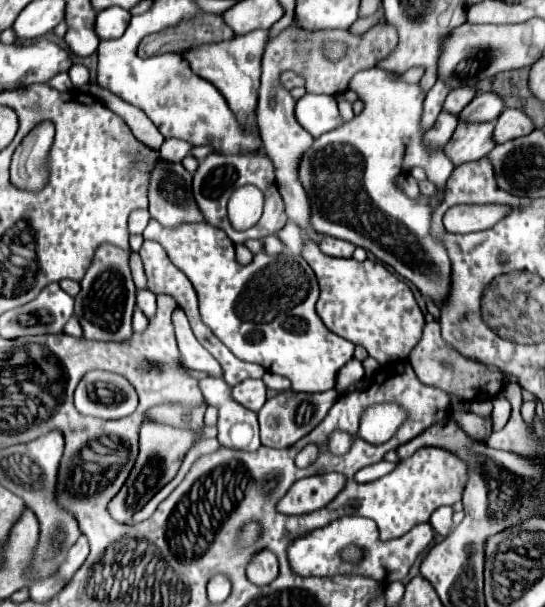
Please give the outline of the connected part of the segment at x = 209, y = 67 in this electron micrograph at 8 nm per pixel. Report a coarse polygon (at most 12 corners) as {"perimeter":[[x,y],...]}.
{"perimeter":[[269,31],[183,53],[259,135],[255,105]]}

